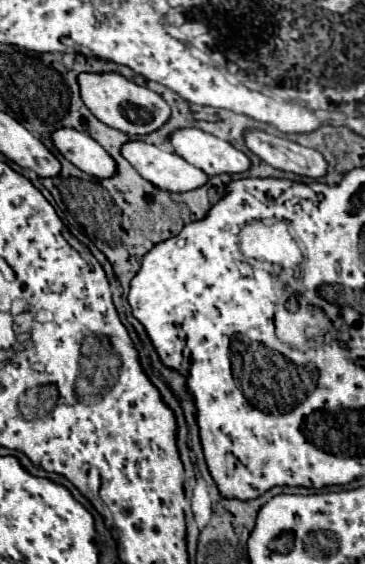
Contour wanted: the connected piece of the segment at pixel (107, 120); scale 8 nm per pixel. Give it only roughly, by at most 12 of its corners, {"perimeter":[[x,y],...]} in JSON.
{"perimeter":[[117,73],[79,79],[81,99],[125,135],[161,129],[171,107]]}

